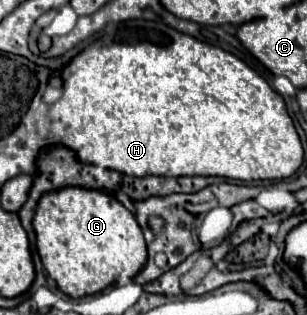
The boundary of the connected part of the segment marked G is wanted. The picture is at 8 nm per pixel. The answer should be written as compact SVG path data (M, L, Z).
M77 187L43 193L35 207L33 227L45 271L73 299L99 293L117 277L135 277L147 261L147 245L135 215L109 193Z

